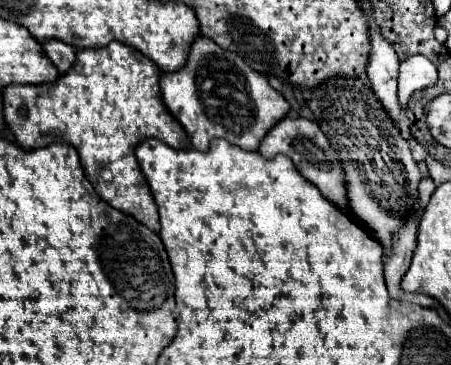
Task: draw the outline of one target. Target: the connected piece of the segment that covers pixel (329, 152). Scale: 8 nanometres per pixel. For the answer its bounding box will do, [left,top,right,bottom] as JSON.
[259,117,347,211]

